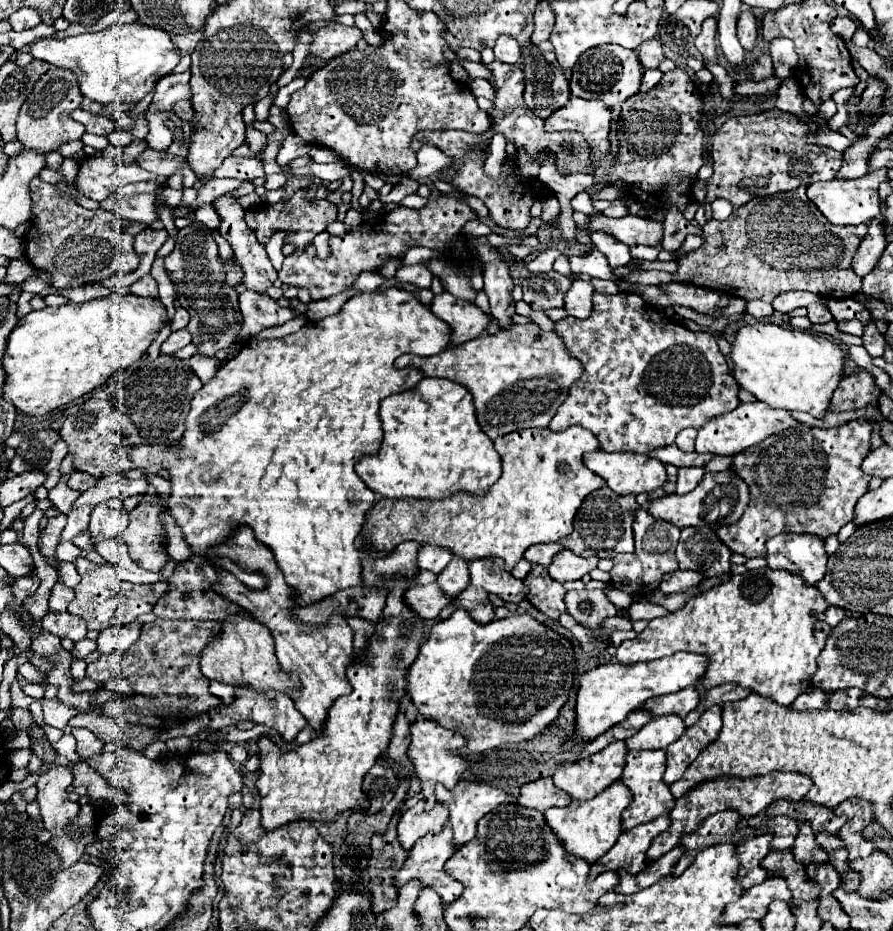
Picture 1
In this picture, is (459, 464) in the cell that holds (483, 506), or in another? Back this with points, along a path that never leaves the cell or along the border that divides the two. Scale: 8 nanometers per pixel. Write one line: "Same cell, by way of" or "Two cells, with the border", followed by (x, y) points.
Two cells, with the border (388, 499), (435, 501), (444, 500), (460, 493), (467, 493), (469, 496), (478, 497), (486, 495), (502, 474), (502, 460), (493, 442)

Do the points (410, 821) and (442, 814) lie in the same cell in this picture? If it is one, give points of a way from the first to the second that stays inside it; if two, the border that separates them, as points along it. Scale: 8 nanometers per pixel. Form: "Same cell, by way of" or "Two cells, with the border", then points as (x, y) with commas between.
Same cell, by way of (426, 821)

